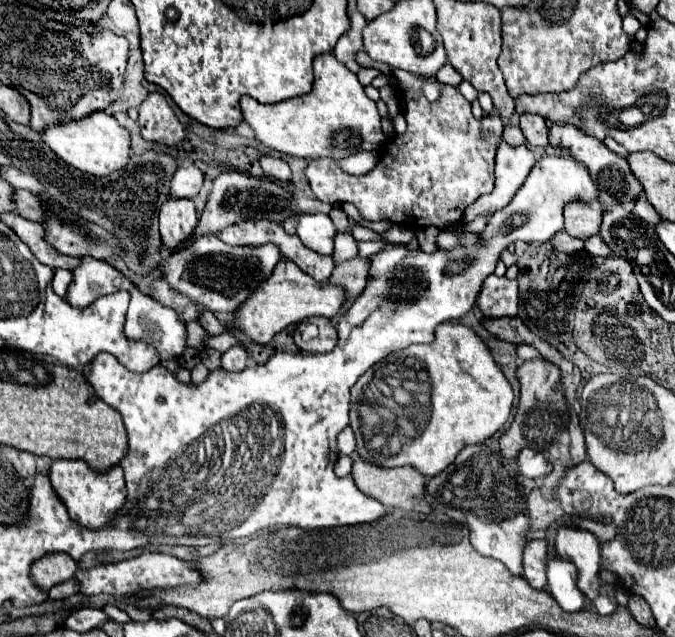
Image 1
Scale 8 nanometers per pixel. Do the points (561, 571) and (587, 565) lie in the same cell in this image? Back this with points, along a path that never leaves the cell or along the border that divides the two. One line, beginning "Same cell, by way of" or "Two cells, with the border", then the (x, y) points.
Two cells, with the border (556, 555), (557, 557), (560, 557), (562, 560), (571, 562), (574, 566), (576, 566), (578, 588), (587, 596), (587, 599), (589, 599), (591, 603)

